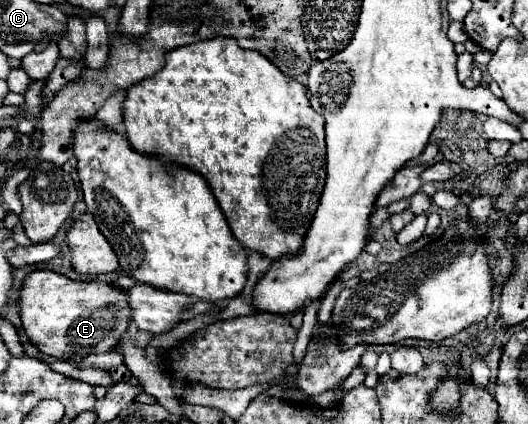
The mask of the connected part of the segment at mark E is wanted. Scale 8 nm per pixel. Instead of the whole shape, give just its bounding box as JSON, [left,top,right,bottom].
[19,271,131,363]

